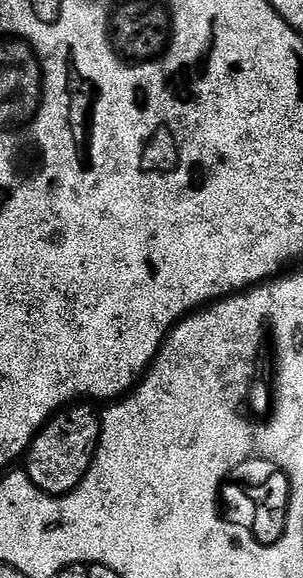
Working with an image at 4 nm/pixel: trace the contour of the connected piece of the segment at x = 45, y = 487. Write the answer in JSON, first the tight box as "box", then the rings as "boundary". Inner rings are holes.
{"box":[23,402,101,496],"boundary":[[[77,402],[62,408],[29,444],[29,451],[23,457],[23,471],[39,491],[49,496],[65,496],[83,482],[101,441],[101,417],[98,409],[92,407],[96,408],[89,402]]]}

